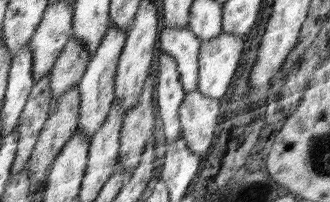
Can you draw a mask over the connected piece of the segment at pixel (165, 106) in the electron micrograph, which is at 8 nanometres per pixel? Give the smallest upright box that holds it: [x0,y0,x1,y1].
[157,52,186,145]

